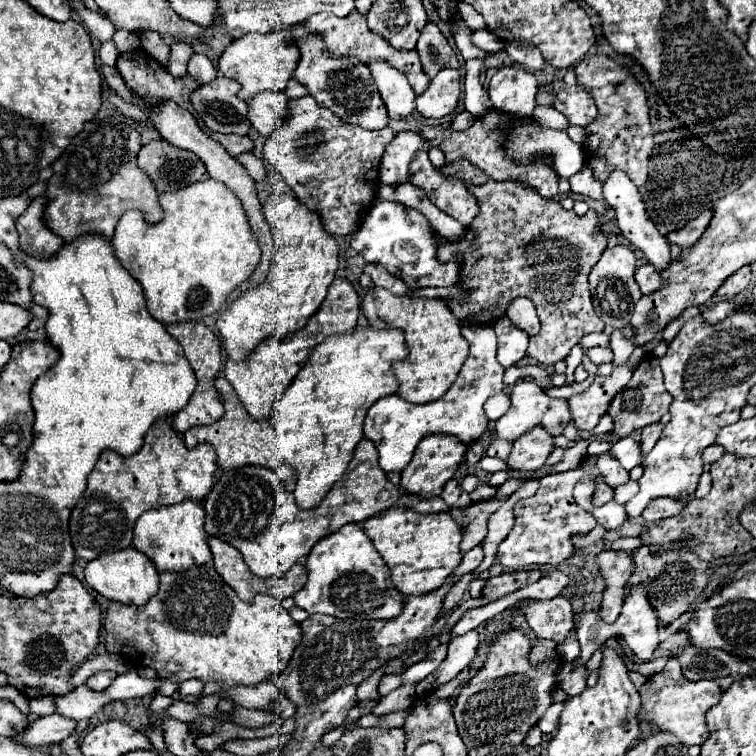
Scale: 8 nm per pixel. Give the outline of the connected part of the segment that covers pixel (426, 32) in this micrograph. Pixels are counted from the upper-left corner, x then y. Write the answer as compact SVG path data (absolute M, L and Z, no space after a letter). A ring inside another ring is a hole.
M428 22L416 44L424 72L434 78L442 68L458 68L458 58L450 48L446 36L434 22Z

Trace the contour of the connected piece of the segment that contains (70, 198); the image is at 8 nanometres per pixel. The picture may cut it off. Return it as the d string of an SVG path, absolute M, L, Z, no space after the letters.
M120 114L86 122L82 132L72 138L62 156L52 164L54 174L46 188L48 228L60 234L64 242L84 232L98 232L110 238L120 216L132 208L142 210L148 222L160 222L164 212L158 202L156 186L136 164L140 148L142 138L136 124Z

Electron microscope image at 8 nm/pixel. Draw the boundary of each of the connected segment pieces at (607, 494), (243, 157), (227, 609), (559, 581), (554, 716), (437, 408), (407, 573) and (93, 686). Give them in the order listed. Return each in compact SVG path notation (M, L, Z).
M596 478L596 492L592 496L592 504L594 506L602 506L602 504L606 504L610 500L612 500L612 488Z
M244 152L244 154L240 154L240 158L236 158L246 170L248 170L248 174L256 180L256 182L260 182L260 180L264 180L264 176L266 176L266 170L264 170L264 164L252 154L252 152Z
M206 562L202 566L194 566L190 570L184 570L184 572L160 572L160 588L158 592L144 604L144 606L126 606L126 604L120 604L120 602L110 602L110 608L106 612L106 618L104 618L104 628L106 628L106 650L112 652L112 654L120 654L120 656L126 656L126 658L138 658L144 666L150 666L154 668L160 676L164 676L166 680L170 682L184 682L188 678L200 678L200 680L218 680L224 684L224 696L226 692L236 684L258 684L262 680L268 680L270 676L282 672L286 666L288 666L288 660L292 658L292 652L296 648L296 644L300 642L300 626L296 620L292 620L292 616L288 614L288 610L284 610L280 606L280 602L270 596L270 594L256 594L254 596L254 602L252 604L246 604L238 598L238 594L218 576L216 568L212 562Z
M552 572L544 578L540 578L538 582L526 586L524 590L518 592L518 602L524 600L524 598L534 598L534 600L546 600L546 598L552 598L552 596L558 596L560 590L568 584L568 578L560 572Z
M552 704L552 706L544 712L544 716L538 720L538 728L540 728L544 734L552 734L552 732L556 730L556 726L558 726L558 716L560 716L560 708L562 708L562 704Z
M462 326L462 336L470 344L470 354L458 372L458 378L442 398L426 404L410 404L398 394L390 394L370 406L364 420L364 436L376 444L378 464L384 472L402 472L410 464L418 442L428 434L452 434L464 444L472 444L488 428L490 420L482 406L490 396L500 394L504 388L504 368L496 360L496 334L492 328L484 326Z
M388 508L364 520L362 528L388 564L392 582L402 594L426 594L438 588L462 560L462 528L450 512L420 514L410 508Z
M96 672L94 676L90 676L88 678L88 688L90 690L96 690L96 692L100 692L100 690L106 690L112 682L114 682L114 678L116 678L118 674L116 672Z

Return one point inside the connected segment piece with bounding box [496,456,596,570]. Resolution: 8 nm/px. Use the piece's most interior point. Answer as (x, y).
(545, 522)

